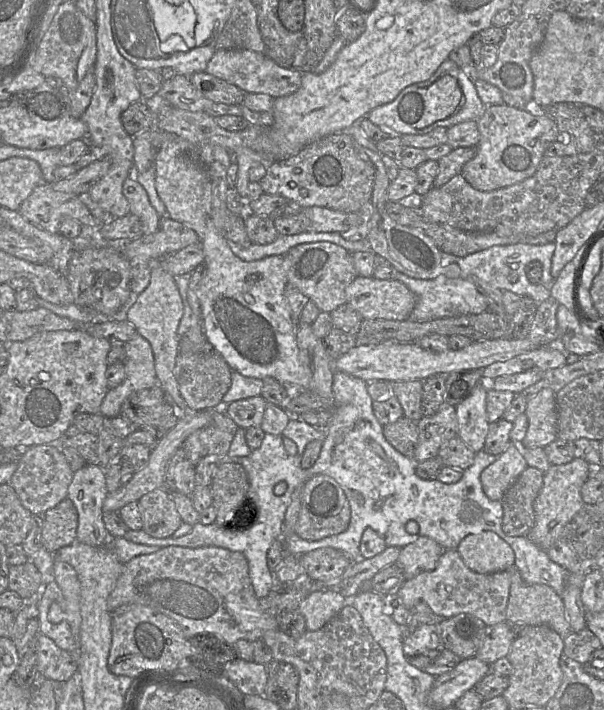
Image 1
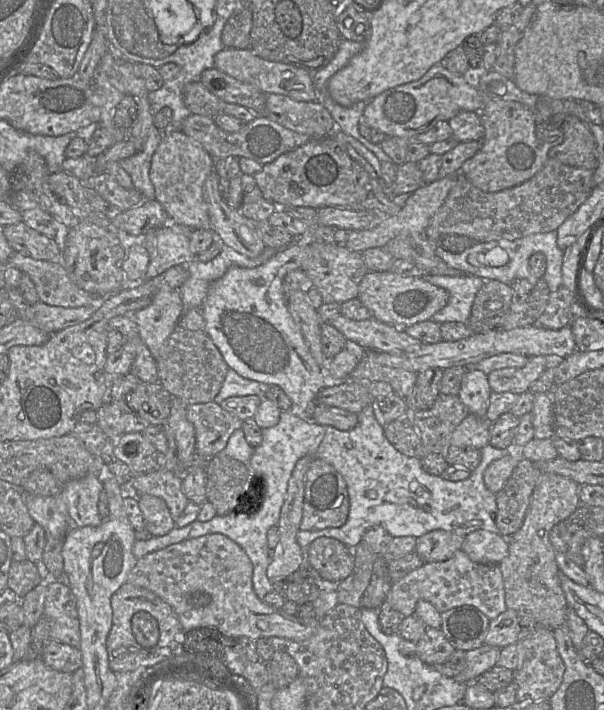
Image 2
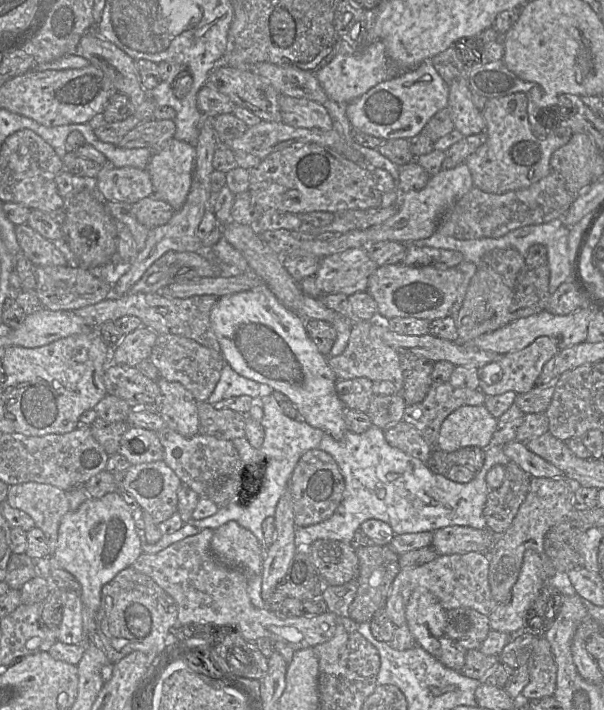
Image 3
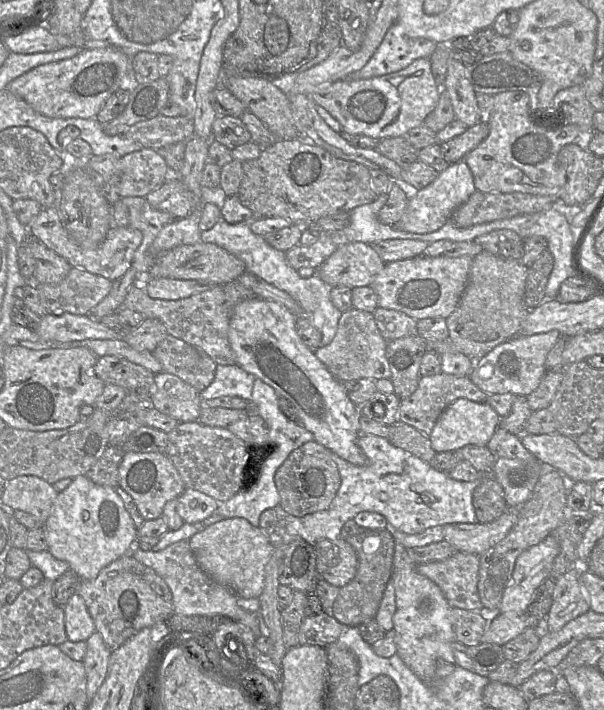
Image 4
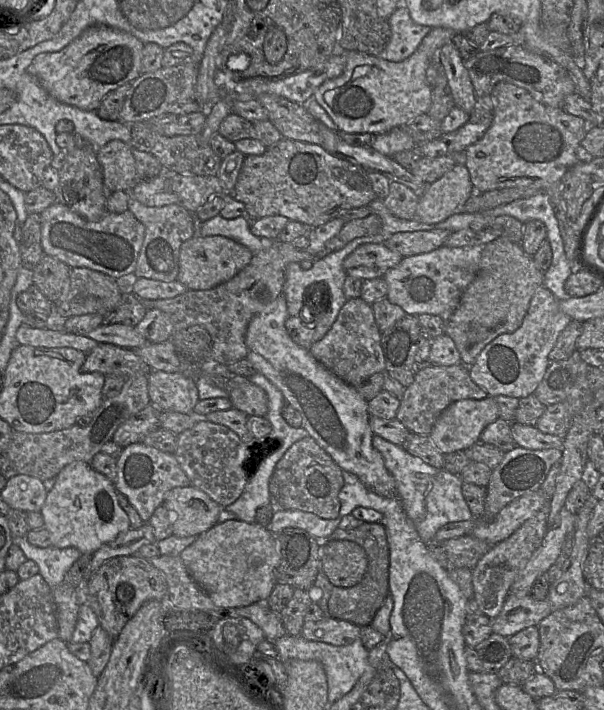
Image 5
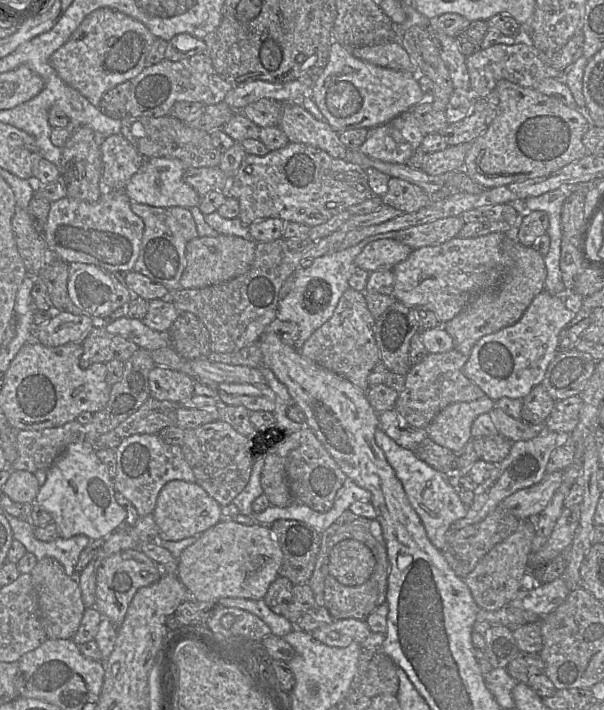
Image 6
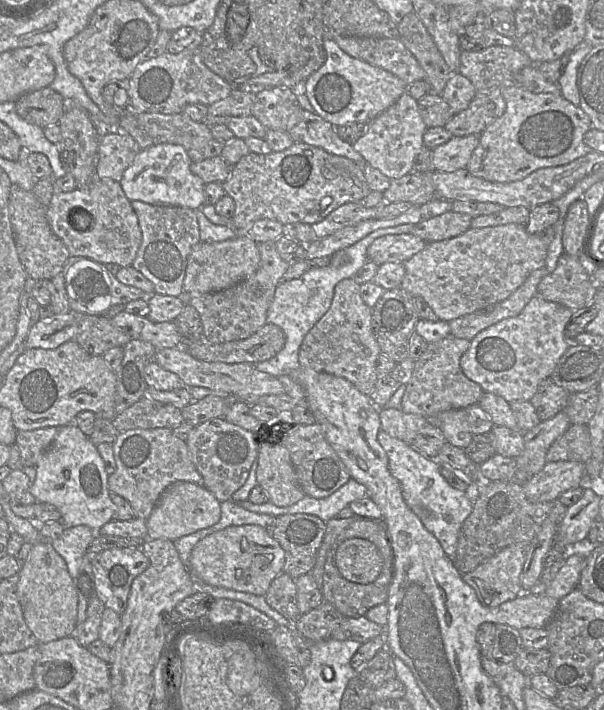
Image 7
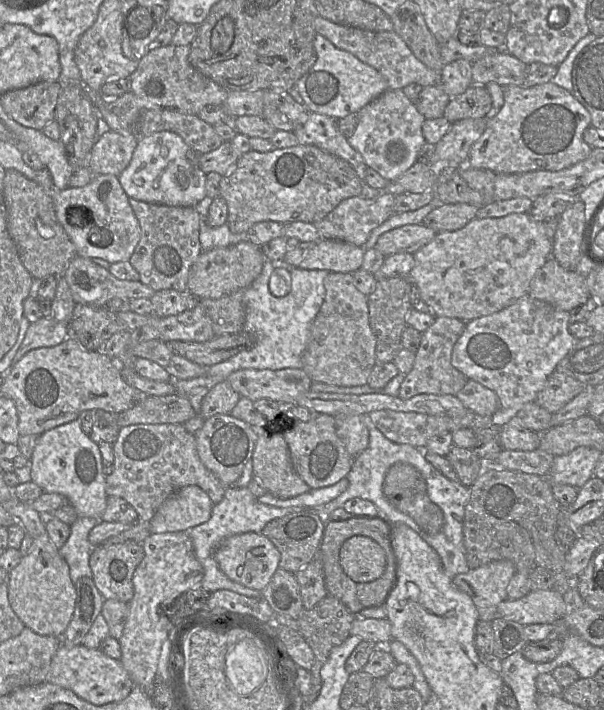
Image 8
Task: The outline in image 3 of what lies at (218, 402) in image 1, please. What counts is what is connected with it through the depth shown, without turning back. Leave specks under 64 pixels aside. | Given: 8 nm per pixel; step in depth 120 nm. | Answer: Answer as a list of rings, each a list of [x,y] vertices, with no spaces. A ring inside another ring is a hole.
[[[160,334],[157,337],[150,360],[158,369],[161,378],[182,384],[192,393],[197,402],[207,402],[226,363],[220,352],[203,346],[192,339],[173,334]]]

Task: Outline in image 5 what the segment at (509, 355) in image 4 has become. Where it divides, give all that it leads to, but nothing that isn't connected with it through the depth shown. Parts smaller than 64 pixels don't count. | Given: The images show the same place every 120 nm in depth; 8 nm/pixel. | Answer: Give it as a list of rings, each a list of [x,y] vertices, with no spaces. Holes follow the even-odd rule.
[[[541,286],[533,295],[521,326],[514,332],[499,335],[483,348],[475,362],[469,366],[470,378],[483,388],[489,397],[504,395],[521,399],[534,394],[550,364],[549,353],[560,333],[571,321],[571,317],[561,310],[560,300],[548,288]]]

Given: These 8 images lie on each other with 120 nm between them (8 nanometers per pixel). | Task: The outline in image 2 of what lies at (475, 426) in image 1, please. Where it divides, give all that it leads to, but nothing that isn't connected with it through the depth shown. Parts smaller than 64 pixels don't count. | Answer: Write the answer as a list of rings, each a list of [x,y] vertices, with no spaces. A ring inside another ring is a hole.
[[[468,369],[462,379],[458,397],[469,413],[485,417],[491,392],[487,375],[479,370]]]

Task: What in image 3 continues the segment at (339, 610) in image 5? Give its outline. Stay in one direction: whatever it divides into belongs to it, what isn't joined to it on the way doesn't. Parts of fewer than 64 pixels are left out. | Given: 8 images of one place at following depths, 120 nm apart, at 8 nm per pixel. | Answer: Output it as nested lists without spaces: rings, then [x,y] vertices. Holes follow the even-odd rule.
[[[369,544],[355,550],[359,560],[358,589],[356,596],[349,606],[348,617],[358,624],[370,622],[375,613],[385,609],[392,583],[400,571],[399,556],[389,545]]]

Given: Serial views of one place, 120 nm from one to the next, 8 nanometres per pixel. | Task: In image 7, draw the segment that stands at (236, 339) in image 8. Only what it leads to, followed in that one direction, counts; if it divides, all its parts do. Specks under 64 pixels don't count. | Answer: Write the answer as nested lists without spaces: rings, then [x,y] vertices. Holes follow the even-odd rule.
[[[266,323],[250,337],[224,343],[190,344],[184,350],[192,357],[205,362],[258,363],[274,357],[285,344],[284,331]]]

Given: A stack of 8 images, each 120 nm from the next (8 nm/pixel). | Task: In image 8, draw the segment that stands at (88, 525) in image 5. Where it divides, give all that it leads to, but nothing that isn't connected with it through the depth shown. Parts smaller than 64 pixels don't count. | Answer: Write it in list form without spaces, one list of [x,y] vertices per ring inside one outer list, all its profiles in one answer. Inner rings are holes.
[[[77,419],[42,433],[37,439],[29,463],[31,481],[44,492],[65,496],[78,518],[101,520],[107,501],[102,458],[98,445],[82,431]]]

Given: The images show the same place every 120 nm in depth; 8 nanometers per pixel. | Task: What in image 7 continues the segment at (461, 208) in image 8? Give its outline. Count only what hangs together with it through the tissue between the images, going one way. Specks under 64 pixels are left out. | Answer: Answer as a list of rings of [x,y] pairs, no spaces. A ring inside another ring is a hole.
[[[447,211],[417,224],[413,224],[410,234],[426,242],[441,241],[461,235],[471,227],[472,216],[464,213]]]

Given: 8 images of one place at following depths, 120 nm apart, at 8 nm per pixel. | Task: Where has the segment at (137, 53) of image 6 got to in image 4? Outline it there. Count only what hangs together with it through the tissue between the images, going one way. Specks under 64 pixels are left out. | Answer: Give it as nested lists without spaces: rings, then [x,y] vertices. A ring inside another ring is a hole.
[[[107,46],[83,49],[74,57],[39,65],[10,81],[7,84],[7,89],[44,116],[88,119],[95,118],[109,96],[118,89],[126,89],[131,92],[137,86],[135,79],[132,70],[132,57],[120,48]]]

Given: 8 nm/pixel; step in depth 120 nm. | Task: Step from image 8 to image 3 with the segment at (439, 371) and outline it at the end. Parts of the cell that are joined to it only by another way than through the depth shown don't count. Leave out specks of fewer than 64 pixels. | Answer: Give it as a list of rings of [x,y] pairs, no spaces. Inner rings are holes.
[[[449,382],[432,384],[423,401],[406,406],[403,421],[409,423],[422,435],[425,441],[433,448],[437,448],[439,431],[445,418],[461,406],[483,405],[487,396],[480,389],[453,387]]]

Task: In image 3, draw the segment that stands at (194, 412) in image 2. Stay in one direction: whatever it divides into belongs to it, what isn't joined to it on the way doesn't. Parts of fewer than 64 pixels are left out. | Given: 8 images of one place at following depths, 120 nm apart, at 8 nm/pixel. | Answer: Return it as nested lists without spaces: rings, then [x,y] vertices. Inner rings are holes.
[[[198,402],[199,433],[221,440],[245,437],[245,414],[231,409],[215,409],[208,402]]]

